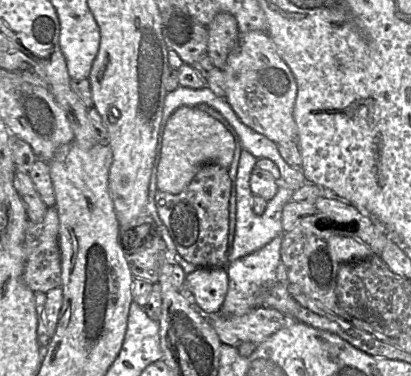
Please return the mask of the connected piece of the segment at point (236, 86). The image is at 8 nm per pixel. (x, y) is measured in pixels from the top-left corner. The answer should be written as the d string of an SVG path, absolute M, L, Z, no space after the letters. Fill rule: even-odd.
M255 30L239 34L228 55L224 74L226 100L242 123L276 144L297 140L297 127L294 120L294 104L297 96L296 79L266 31Z

